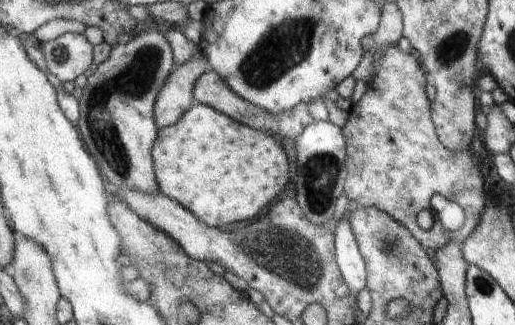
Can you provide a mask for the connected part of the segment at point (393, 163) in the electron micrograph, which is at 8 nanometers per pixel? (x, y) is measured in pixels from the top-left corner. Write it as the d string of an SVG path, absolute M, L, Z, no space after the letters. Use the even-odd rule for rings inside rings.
M390 45L383 53L381 60L375 64L374 76L371 78L366 93L360 101L354 103L349 110L348 121L341 129L345 137L347 176L344 193L350 200L351 207L375 207L388 213L400 225L403 225L414 236L414 239L425 249L440 250L448 242L463 243L468 237L484 211L488 193L485 191L484 180L487 173L486 156L478 157L469 151L454 153L448 151L436 137L434 125L430 121L430 101L426 97L426 73L422 73L416 63L418 55L411 51L401 52L397 45ZM432 183L434 193L456 201L463 209L464 221L462 227L454 233L434 226L426 231L416 223L416 215L422 209L431 210Z

